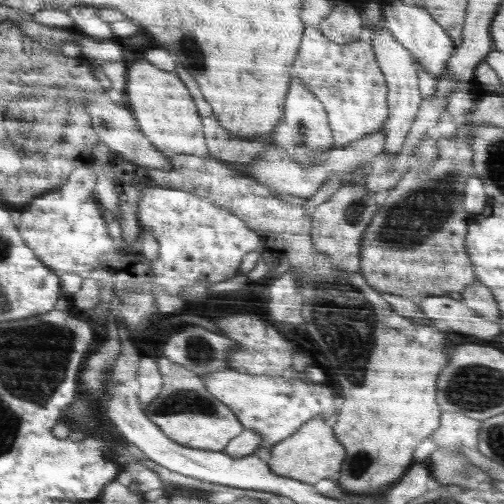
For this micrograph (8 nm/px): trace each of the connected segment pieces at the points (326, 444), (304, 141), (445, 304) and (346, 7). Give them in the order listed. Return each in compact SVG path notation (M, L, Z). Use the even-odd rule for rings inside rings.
M316 416L308 422L304 422L297 433L272 446L267 466L271 474L275 476L292 478L292 480L298 480L304 484L315 485L319 480L338 474L338 470L341 470L340 464L344 460L344 449L346 448L342 446L335 431L324 424L324 418Z
M294 78L290 83L290 92L286 94L286 110L284 110L284 122L279 126L274 138L276 145L288 150L294 155L298 165L302 169L310 167L314 157L334 148L332 128L329 126L328 112L325 105L312 91L306 90L305 82L300 78Z
M448 295L425 297L424 301L416 302L416 305L435 323L456 333L482 338L480 342L499 335L499 323L478 316L475 310Z
M335 2L331 13L319 22L319 30L326 38L342 46L358 40L363 29L362 25L362 16L356 2L352 4Z

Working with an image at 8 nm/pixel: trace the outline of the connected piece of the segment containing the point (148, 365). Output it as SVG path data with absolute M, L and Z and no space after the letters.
M141 356L137 379L141 384L139 396L144 405L154 403L164 390L164 373L160 369L159 358Z

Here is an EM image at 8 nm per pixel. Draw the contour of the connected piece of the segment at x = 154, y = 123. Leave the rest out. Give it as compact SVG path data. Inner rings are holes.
M138 60L134 66L130 66L129 72L128 94L132 98L132 108L140 120L142 131L152 139L154 145L169 154L212 156L201 111L196 106L197 100L194 100L186 82L180 78L181 75L168 72L149 60Z

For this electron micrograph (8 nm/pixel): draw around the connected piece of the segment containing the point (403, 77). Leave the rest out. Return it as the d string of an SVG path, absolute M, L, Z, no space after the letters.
M375 26L370 28L370 32L370 45L376 51L377 62L384 72L386 80L388 80L389 118L385 121L383 128L386 132L386 145L384 145L382 155L386 156L386 160L390 164L388 165L388 170L394 170L394 160L396 160L396 156L402 150L404 138L406 138L406 135L411 130L412 123L421 105L422 97L418 88L417 66L410 52L402 44L398 44L398 40L394 38L394 34L388 28L385 26Z

